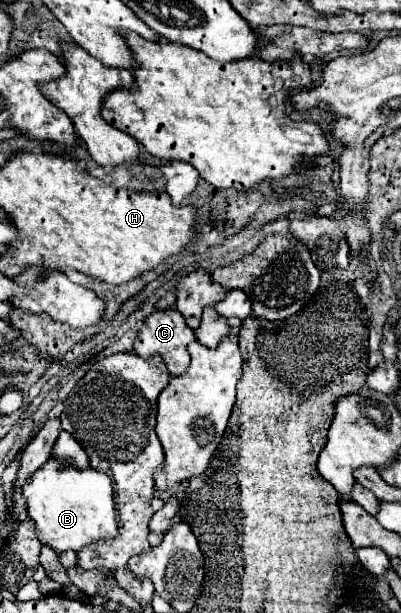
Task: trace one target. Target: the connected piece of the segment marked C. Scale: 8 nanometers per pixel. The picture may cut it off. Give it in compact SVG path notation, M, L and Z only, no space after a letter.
M178 309L168 311L154 311L142 325L134 351L150 359L160 355L170 371L170 375L182 375L190 365L188 345L196 341L196 333L186 327Z

